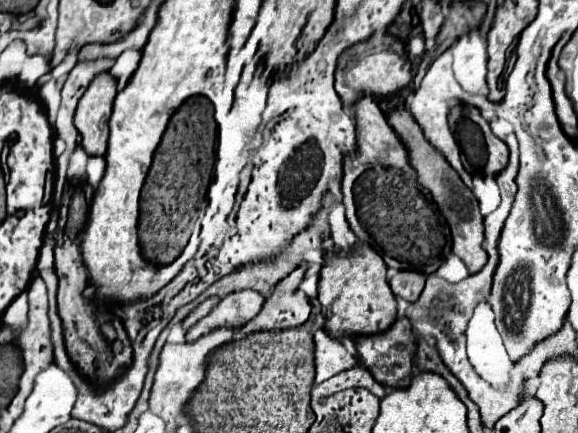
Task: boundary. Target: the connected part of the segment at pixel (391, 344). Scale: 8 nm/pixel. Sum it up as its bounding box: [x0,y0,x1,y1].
[354,317,416,387]

